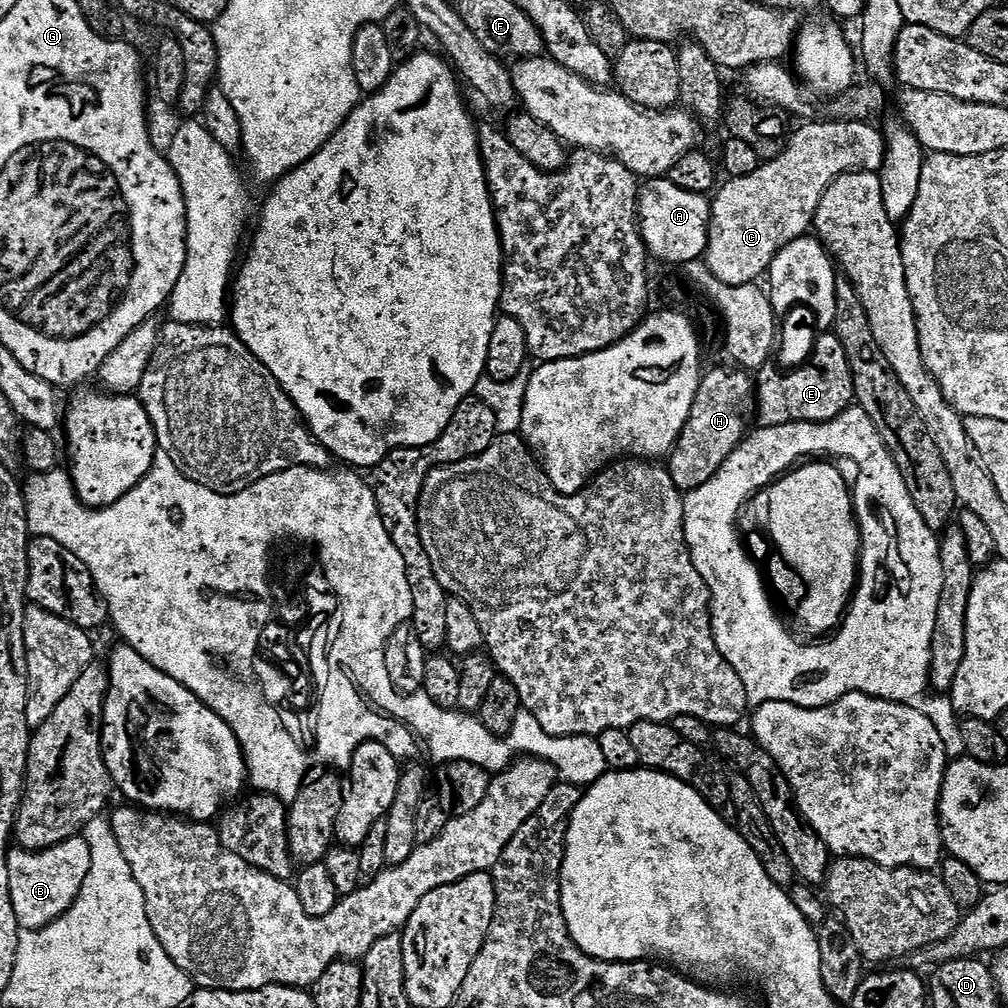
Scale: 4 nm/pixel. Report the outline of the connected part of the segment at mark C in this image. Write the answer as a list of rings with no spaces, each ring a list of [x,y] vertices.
[[[835,118],[828,120],[820,120],[817,124],[808,124],[812,122],[801,123],[804,125],[802,125],[797,132],[793,131],[791,135],[789,135],[788,145],[784,147],[782,154],[778,154],[778,158],[763,161],[760,168],[754,170],[754,174],[746,174],[746,178],[728,178],[719,185],[718,191],[710,200],[712,213],[710,214],[710,222],[708,223],[708,248],[703,254],[703,259],[707,263],[708,271],[714,274],[714,278],[718,278],[718,282],[726,282],[730,286],[757,283],[757,281],[767,273],[769,266],[772,265],[774,258],[779,254],[782,248],[787,246],[790,242],[794,242],[800,236],[809,235],[810,229],[813,227],[816,218],[816,211],[822,202],[822,194],[826,194],[826,190],[837,178],[843,176],[845,172],[853,170],[879,173],[880,168],[883,166],[884,155],[887,152],[883,131],[881,131],[880,128],[876,129],[874,126],[875,123],[865,122],[863,120],[838,120]]]

